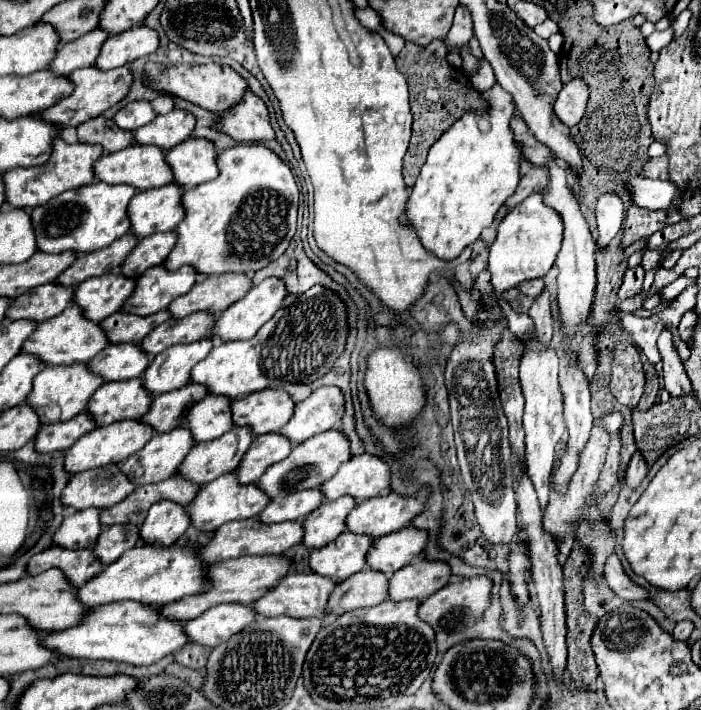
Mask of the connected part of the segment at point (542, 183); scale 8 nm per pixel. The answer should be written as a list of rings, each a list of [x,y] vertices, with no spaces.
[[[534,167],[534,169],[530,169],[526,175],[520,177],[520,183],[518,183],[514,195],[508,197],[508,201],[506,201],[504,205],[506,205],[508,209],[514,209],[514,207],[516,207],[518,203],[522,203],[528,195],[544,191],[546,185],[548,185],[548,171],[544,171],[544,169],[540,169],[540,167]]]

